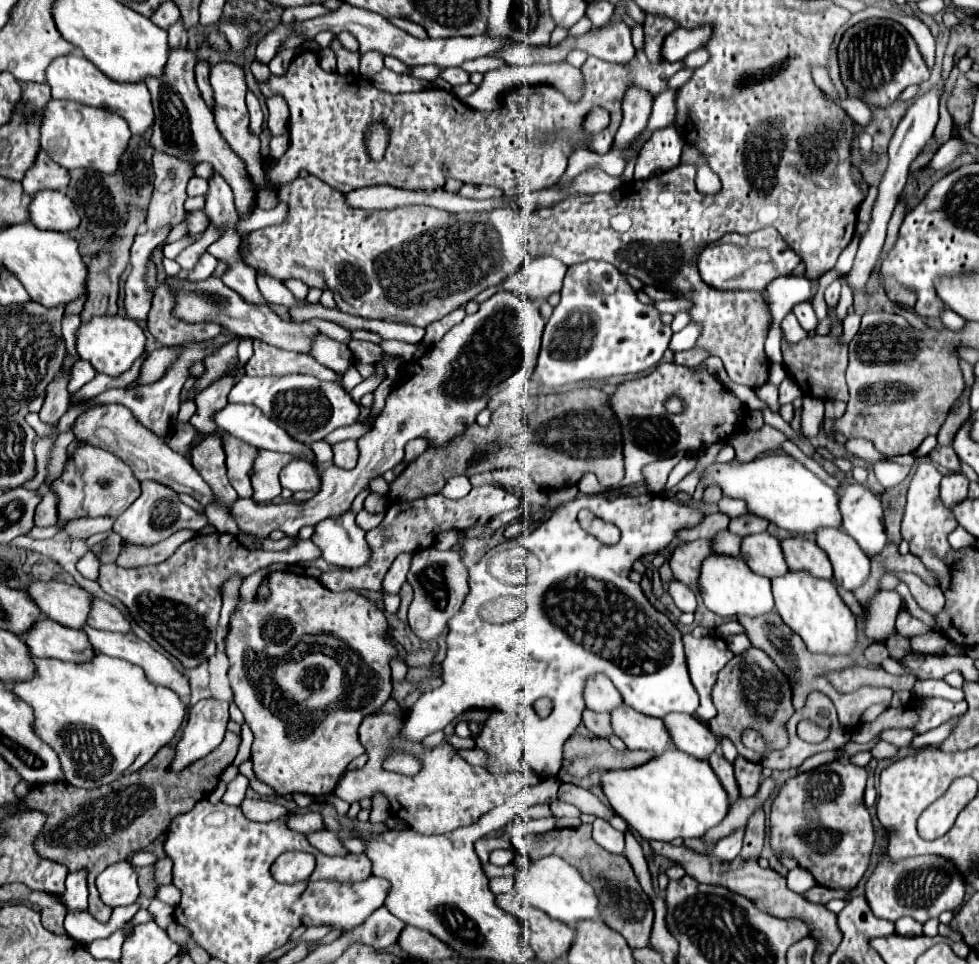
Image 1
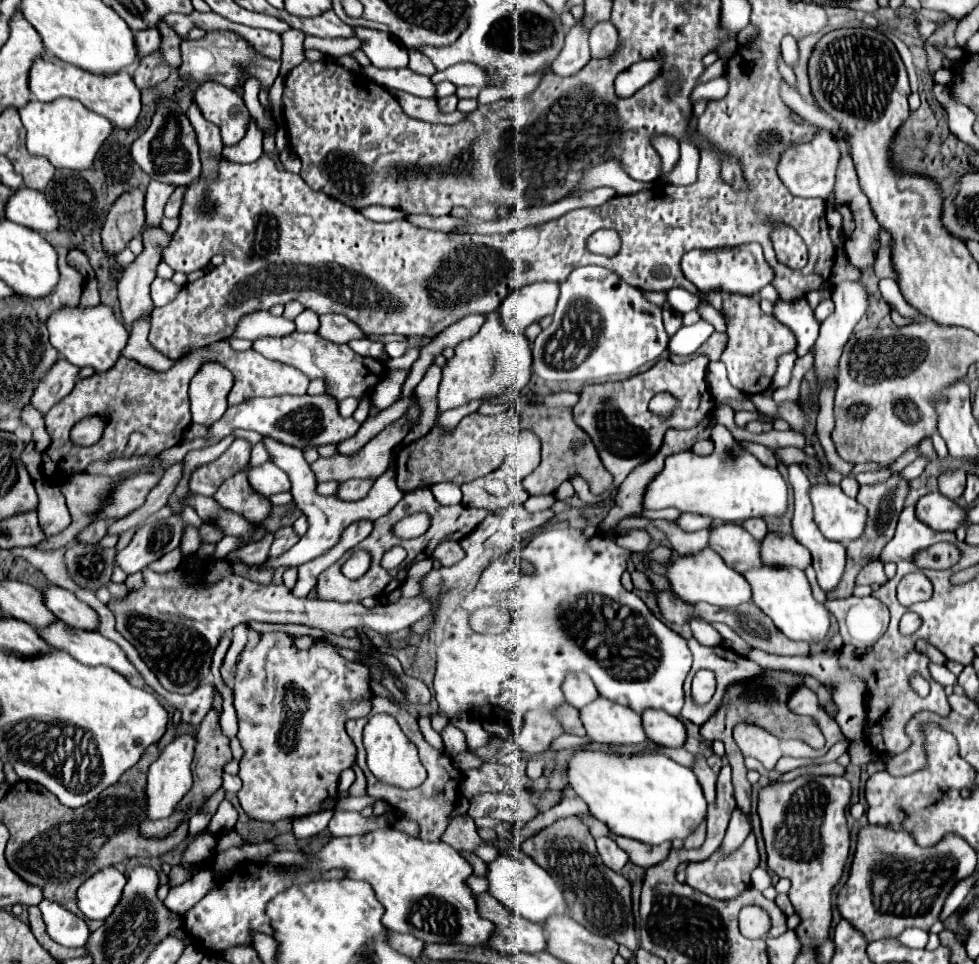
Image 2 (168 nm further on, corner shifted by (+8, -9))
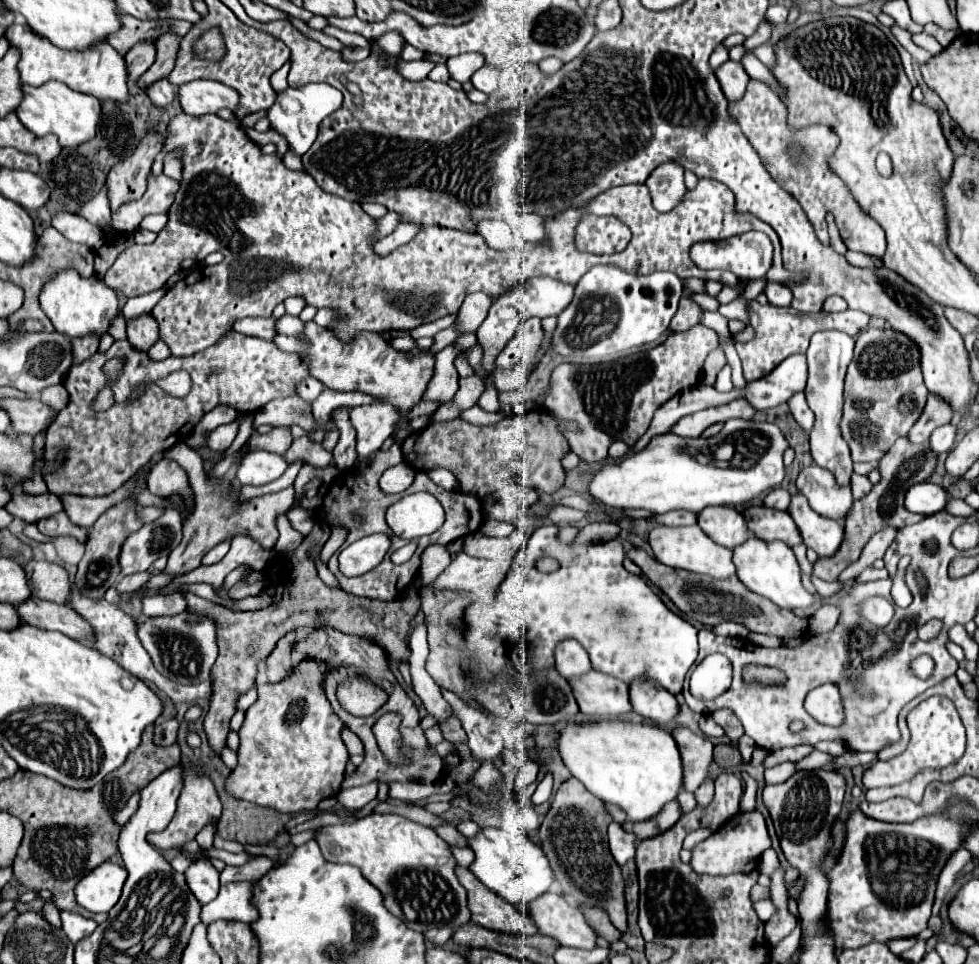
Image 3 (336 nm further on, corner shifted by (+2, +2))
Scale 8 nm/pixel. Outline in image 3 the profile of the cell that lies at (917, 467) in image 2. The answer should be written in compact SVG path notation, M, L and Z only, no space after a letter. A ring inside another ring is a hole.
M942 425L938 427L932 437L930 437L930 449L940 455L940 453L946 453L952 449L954 445L954 437L956 437L956 427L952 425Z

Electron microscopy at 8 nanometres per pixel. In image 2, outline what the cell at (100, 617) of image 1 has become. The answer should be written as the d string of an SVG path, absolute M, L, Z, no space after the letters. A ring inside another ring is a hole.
M48 586L48 588L42 588L42 596L44 596L46 608L58 620L70 624L72 628L86 628L86 630L98 628L96 612L92 612L92 608L88 608L88 604L78 600L72 592L58 586Z

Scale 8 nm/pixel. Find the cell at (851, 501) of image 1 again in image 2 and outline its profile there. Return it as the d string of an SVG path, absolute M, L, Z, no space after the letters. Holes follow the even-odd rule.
M814 484L814 486L810 486L810 500L812 500L812 506L814 506L814 522L816 522L818 530L828 540L836 540L836 542L846 546L846 544L850 544L852 540L856 540L856 538L860 538L864 534L866 510L854 498L846 496L840 486Z

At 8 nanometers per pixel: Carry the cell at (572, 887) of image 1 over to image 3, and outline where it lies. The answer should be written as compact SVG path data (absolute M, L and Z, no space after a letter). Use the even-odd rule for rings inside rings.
M486 827L474 839L470 839L470 847L476 853L476 861L472 863L470 871L488 889L492 889L496 895L500 895L520 911L526 911L526 905L550 891L554 883L554 873L542 847L538 847L526 835L512 835L496 827Z

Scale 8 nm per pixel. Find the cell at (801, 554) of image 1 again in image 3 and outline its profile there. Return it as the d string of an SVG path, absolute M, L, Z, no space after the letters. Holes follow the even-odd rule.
M750 507L744 511L744 517L752 533L762 541L784 541L788 547L802 543L800 531L792 517L788 515L788 511Z

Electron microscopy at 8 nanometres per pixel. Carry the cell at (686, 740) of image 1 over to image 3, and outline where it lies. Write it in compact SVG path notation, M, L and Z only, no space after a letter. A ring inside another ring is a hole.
M632 681L630 701L638 715L654 721L656 725L676 721L680 709L676 697L666 693L660 685L654 685L654 681Z

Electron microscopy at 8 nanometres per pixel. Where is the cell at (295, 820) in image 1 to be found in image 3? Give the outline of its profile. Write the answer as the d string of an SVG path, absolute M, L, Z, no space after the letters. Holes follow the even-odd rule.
M252 881L224 883L218 897L208 905L202 905L202 923L210 925L218 919L238 919L244 923L254 923L258 919L258 909L254 909L252 905L252 893Z

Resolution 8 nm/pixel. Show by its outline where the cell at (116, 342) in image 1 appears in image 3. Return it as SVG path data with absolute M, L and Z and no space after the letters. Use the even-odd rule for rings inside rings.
M72 269L58 273L54 281L48 281L40 293L40 307L50 317L54 329L68 337L102 337L108 333L112 319L120 315L120 305L114 289L110 289L98 277L80 277Z

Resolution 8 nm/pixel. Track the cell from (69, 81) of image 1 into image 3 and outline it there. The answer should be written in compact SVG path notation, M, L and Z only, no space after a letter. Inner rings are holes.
M12 23L4 35L12 47L18 47L22 51L22 57L18 63L22 83L38 87L48 81L60 81L60 83L66 83L70 89L86 93L86 95L94 95L100 101L118 101L118 103L130 101L126 61L108 43L102 41L102 45L94 45L94 49L88 49L86 53L64 51L52 45L46 37L40 37L34 31L30 31L26 25L16 25L16 23Z

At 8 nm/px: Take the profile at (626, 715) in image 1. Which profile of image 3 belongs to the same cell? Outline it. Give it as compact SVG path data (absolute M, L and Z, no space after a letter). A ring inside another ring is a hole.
M590 671L586 677L574 677L568 683L574 689L580 711L594 721L614 721L632 711L628 685L606 673Z

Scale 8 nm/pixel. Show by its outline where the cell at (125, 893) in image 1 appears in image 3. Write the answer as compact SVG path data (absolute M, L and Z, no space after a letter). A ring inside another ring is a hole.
M106 861L98 865L76 885L76 901L92 913L108 913L120 899L126 875L126 869L118 863Z

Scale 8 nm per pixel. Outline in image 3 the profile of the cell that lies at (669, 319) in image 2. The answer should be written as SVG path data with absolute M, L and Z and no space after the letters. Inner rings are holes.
M702 311L702 325L714 329L718 333L718 337L730 339L730 331L728 331L728 319L722 317L720 313L712 313L712 311Z

